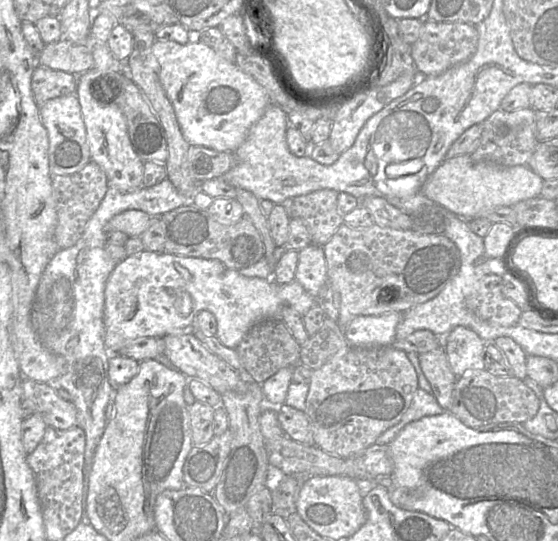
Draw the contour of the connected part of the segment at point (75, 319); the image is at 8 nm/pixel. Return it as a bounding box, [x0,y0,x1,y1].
[30,179,199,474]

